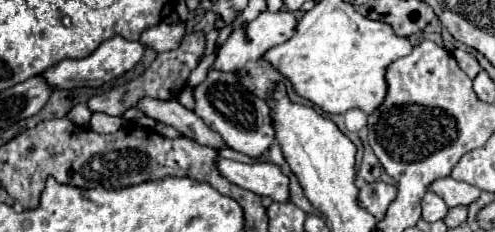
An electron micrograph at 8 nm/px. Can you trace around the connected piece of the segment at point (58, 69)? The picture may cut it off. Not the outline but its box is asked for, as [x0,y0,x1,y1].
[43,36,145,90]

